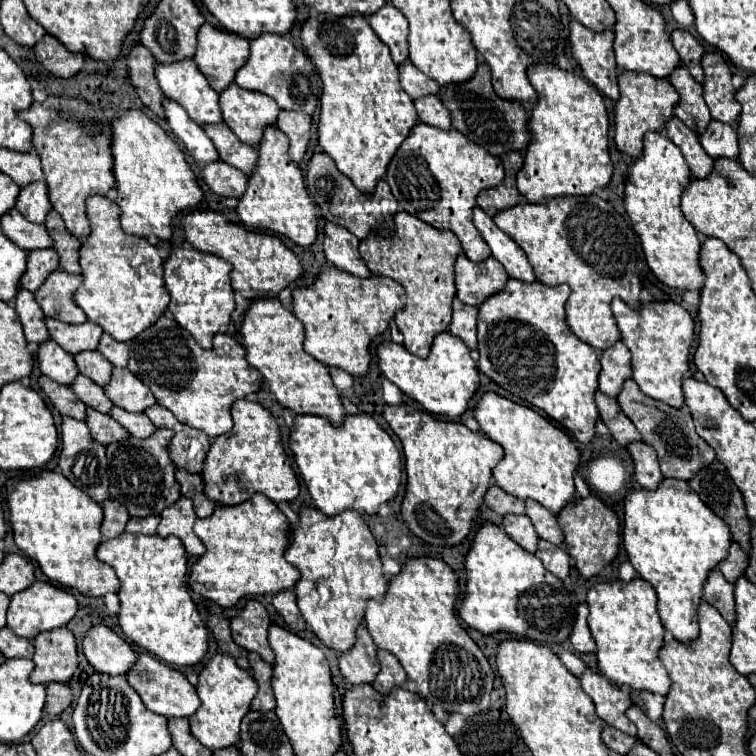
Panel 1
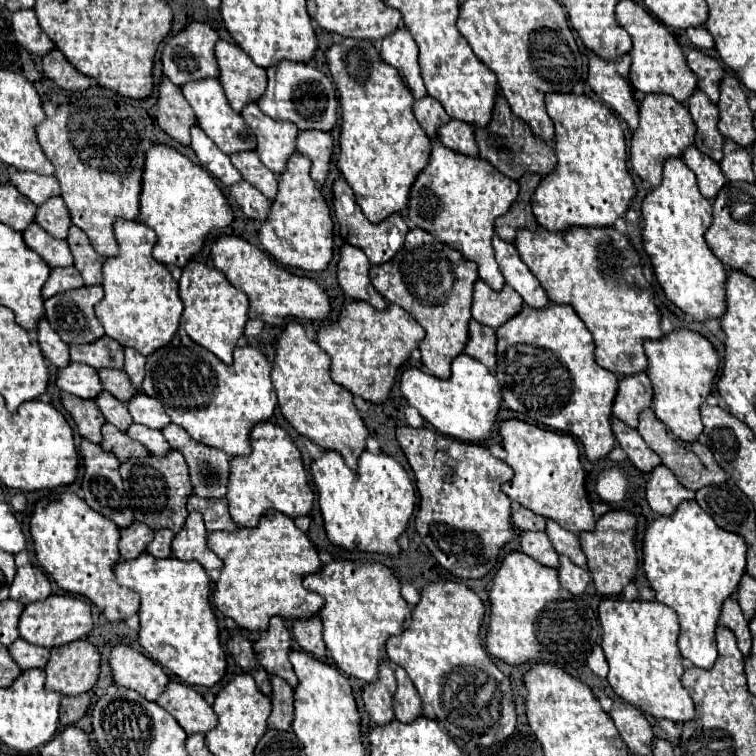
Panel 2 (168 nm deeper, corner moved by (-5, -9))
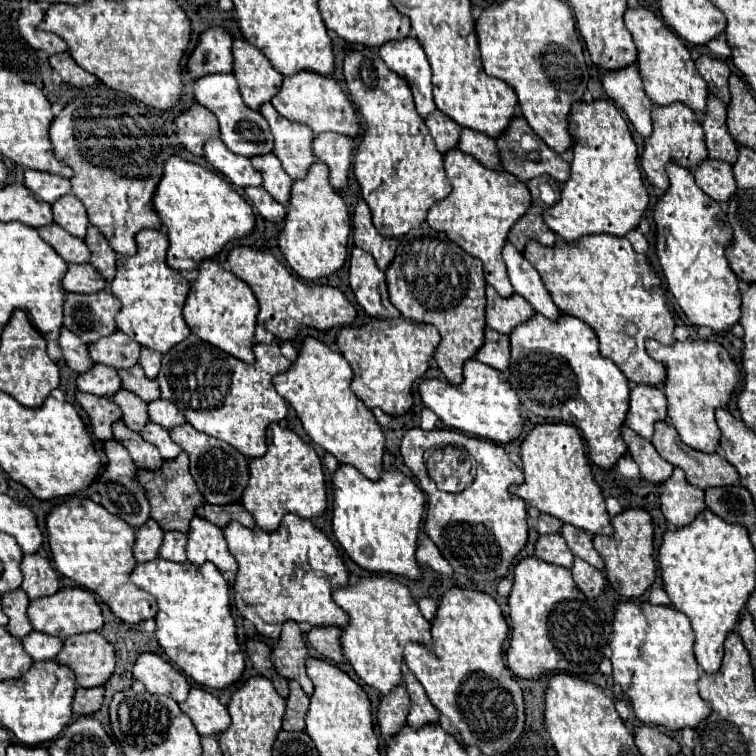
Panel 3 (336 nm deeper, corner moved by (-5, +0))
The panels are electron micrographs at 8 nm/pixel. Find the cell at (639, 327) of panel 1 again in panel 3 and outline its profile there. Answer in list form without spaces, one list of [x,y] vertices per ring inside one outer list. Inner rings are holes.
[[[647,341],[647,353],[655,361],[667,365],[665,397],[669,403],[669,423],[677,429],[681,441],[697,451],[715,453],[719,447],[721,431],[715,421],[715,411],[727,407],[739,383],[739,367],[733,363],[723,345],[713,341],[677,341],[673,345],[661,345]]]

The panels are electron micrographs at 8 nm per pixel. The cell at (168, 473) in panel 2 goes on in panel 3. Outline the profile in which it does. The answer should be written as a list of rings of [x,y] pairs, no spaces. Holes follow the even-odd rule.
[[[179,453],[177,459],[165,461],[161,469],[157,471],[145,471],[139,469],[139,481],[147,493],[147,499],[151,503],[151,517],[161,525],[165,531],[189,531],[189,521],[195,517],[197,505],[205,505],[205,499],[201,491],[197,489],[191,473],[189,473],[189,457],[187,453]]]

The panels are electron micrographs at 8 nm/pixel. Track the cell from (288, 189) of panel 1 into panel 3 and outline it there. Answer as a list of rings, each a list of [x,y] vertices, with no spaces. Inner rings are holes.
[[[317,161],[305,179],[295,181],[291,189],[289,213],[283,221],[283,231],[279,233],[279,249],[285,255],[289,267],[303,281],[317,281],[333,275],[345,265],[347,243],[351,233],[349,209],[341,195],[329,183],[329,169],[325,163]]]

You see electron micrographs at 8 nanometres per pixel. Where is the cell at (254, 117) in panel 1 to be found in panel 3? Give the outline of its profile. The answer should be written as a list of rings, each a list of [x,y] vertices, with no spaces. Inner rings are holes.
[[[271,103],[261,107],[261,115],[267,119],[271,133],[275,137],[273,153],[283,163],[283,169],[291,179],[301,179],[315,163],[313,155],[313,131],[307,125],[291,123],[275,111]]]

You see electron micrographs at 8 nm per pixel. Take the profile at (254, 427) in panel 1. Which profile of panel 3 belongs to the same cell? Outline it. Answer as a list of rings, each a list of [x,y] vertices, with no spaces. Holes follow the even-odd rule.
[[[271,425],[269,429],[273,429],[273,435],[269,437],[267,453],[251,461],[251,479],[241,499],[243,507],[253,515],[255,523],[263,531],[275,531],[281,525],[285,513],[311,519],[327,511],[327,485],[323,465],[315,449],[289,429],[279,425]]]

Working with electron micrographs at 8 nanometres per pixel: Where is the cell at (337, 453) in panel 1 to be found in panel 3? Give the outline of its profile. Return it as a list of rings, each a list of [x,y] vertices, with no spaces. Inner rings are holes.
[[[339,465],[333,473],[333,499],[333,533],[351,561],[373,573],[401,575],[411,581],[421,579],[415,551],[425,513],[425,495],[415,481],[399,471],[383,471],[379,481],[371,481],[355,467]]]

